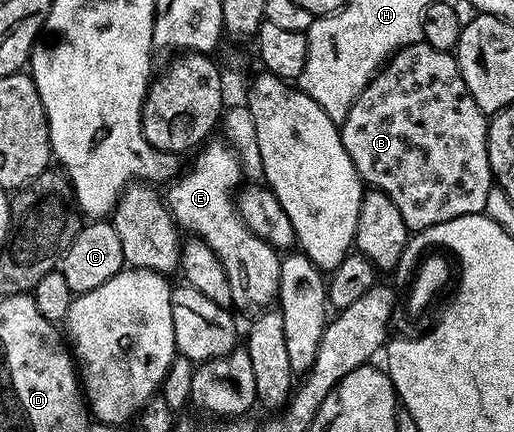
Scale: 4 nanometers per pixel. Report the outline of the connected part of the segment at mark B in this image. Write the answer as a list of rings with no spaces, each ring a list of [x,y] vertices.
[[[414,42],[403,50],[398,50],[388,59],[385,66],[374,75],[372,81],[356,96],[356,100],[350,105],[348,116],[340,123],[342,131],[342,143],[352,156],[352,164],[358,175],[362,177],[367,187],[382,190],[400,208],[400,216],[404,216],[404,224],[407,231],[417,232],[427,230],[436,224],[444,224],[444,220],[456,220],[460,216],[469,214],[480,214],[485,211],[488,192],[492,189],[492,175],[490,173],[490,161],[488,160],[488,140],[486,139],[486,128],[488,125],[487,115],[482,113],[476,100],[472,100],[472,92],[468,92],[468,84],[464,84],[464,76],[460,76],[457,57],[445,50],[432,48],[427,42]]]

